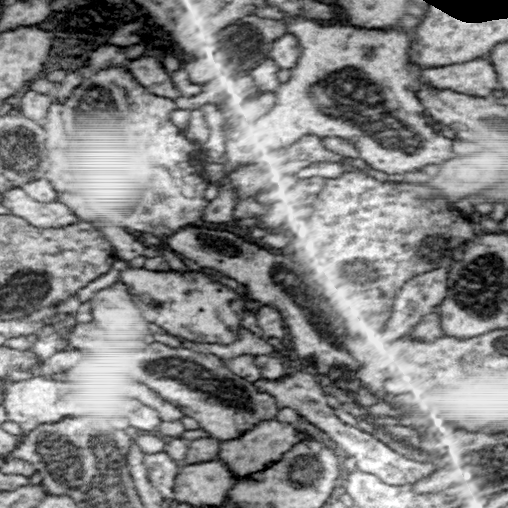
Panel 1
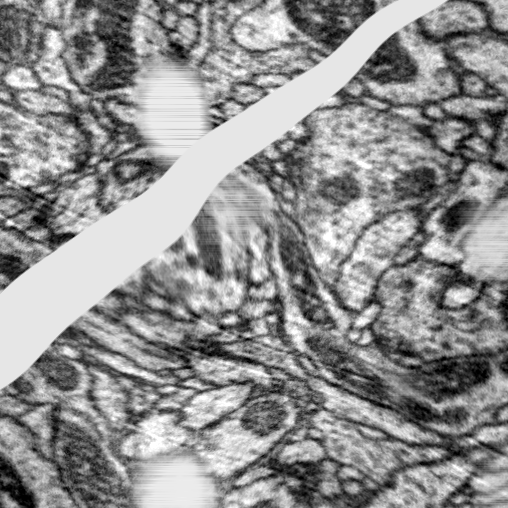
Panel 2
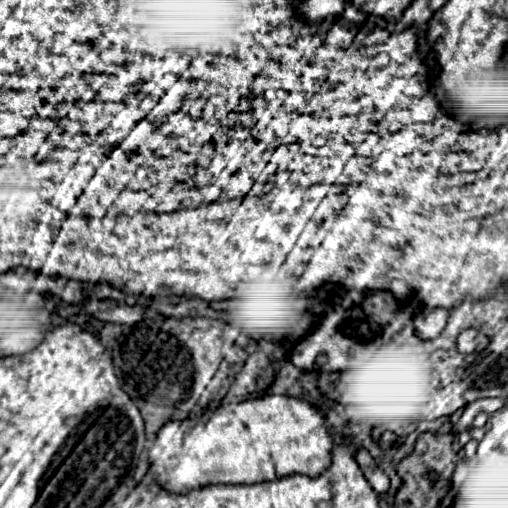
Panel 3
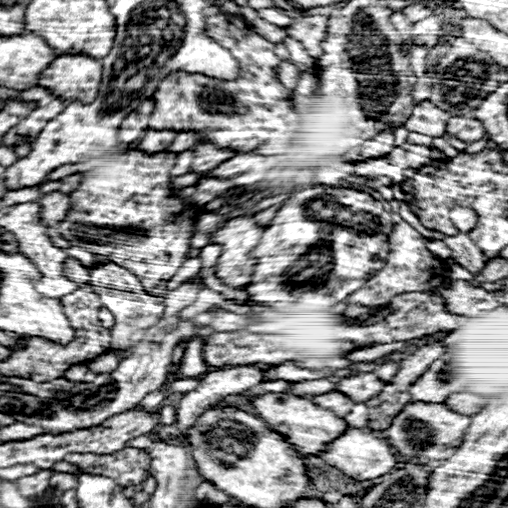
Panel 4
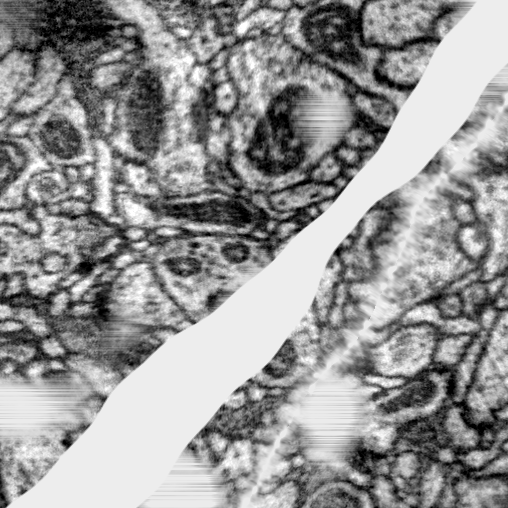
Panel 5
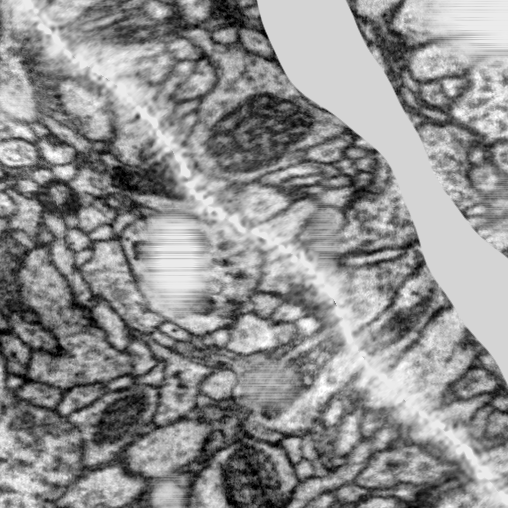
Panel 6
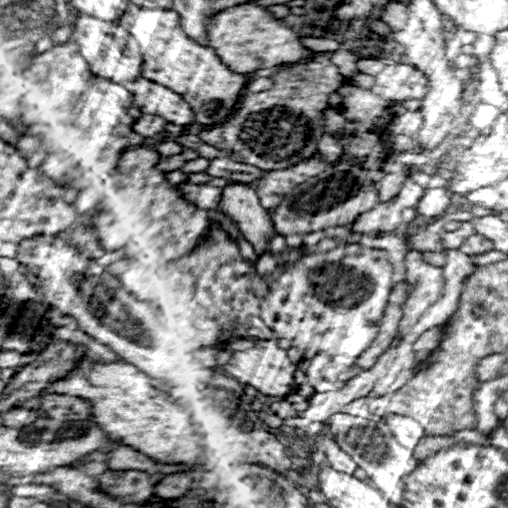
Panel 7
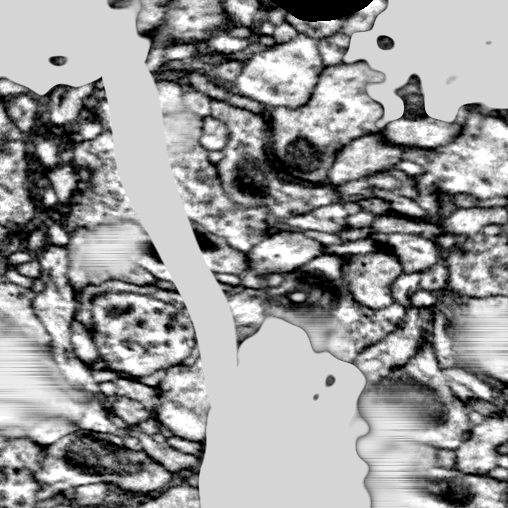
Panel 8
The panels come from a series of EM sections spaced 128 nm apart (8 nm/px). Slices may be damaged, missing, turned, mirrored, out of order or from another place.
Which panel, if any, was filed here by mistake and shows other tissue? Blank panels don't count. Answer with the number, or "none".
3

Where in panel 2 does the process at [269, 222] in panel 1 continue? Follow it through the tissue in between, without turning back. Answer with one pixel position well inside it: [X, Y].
[270, 152]

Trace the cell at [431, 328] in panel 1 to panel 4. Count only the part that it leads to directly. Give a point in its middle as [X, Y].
[77, 273]

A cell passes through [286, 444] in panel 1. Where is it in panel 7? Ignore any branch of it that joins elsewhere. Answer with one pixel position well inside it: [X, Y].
[365, 507]

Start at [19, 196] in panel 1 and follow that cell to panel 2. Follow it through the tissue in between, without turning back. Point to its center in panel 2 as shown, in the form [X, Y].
[35, 103]

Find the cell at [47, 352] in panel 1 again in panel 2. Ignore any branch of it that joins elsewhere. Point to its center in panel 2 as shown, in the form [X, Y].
[24, 219]

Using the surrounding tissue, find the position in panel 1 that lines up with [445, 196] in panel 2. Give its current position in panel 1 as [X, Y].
[462, 260]

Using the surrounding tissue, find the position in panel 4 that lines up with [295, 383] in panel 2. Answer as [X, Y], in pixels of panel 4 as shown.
[188, 389]

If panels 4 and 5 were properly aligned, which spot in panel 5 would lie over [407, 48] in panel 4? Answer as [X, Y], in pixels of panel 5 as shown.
[108, 94]

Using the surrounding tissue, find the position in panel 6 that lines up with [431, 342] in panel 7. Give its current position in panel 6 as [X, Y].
[96, 303]

